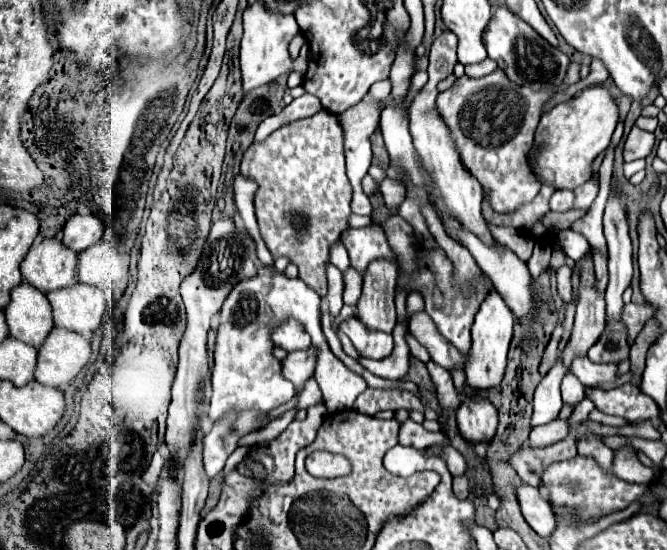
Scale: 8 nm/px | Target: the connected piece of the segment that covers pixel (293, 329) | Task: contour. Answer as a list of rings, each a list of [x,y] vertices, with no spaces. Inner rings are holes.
[[[287,320],[283,322],[279,328],[275,328],[271,332],[271,338],[275,342],[275,346],[285,348],[287,352],[295,352],[295,350],[307,350],[311,346],[311,336],[305,332],[305,328],[295,322],[295,320]]]

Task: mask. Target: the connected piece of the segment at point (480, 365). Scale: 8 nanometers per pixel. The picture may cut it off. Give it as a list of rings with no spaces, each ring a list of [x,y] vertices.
[[[489,292],[489,296],[485,298],[485,302],[481,304],[479,312],[475,314],[475,322],[471,328],[471,336],[473,336],[473,346],[471,346],[471,356],[465,362],[465,376],[467,376],[467,384],[475,390],[485,390],[491,386],[497,386],[503,378],[505,372],[505,364],[507,364],[507,350],[513,338],[513,312],[511,308],[503,302],[503,298],[499,296],[499,292]]]

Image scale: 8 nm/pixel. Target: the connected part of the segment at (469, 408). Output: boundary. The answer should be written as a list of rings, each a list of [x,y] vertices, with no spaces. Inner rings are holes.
[[[467,394],[457,408],[457,426],[465,440],[489,442],[497,428],[497,410],[487,398]]]

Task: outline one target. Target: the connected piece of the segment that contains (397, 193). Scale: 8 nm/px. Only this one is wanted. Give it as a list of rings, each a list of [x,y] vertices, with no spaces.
[[[383,180],[381,182],[381,196],[385,200],[385,206],[391,210],[397,210],[399,204],[405,200],[405,184],[393,182],[393,180]]]

